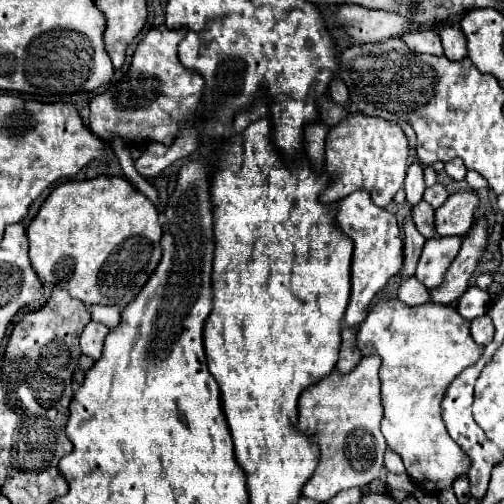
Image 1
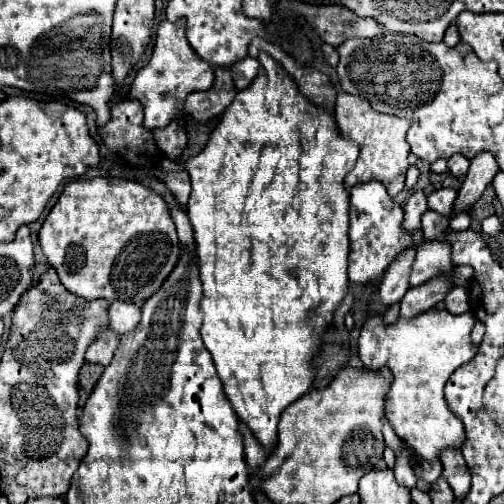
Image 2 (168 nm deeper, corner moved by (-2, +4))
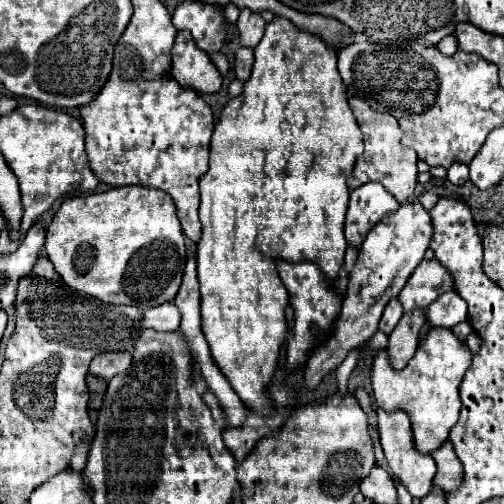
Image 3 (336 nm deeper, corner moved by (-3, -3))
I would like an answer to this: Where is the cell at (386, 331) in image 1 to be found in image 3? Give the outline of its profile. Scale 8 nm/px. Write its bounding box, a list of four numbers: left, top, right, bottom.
[370,328,472,454]

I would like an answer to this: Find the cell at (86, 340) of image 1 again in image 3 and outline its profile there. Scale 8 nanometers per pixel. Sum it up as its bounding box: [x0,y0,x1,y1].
[90,352,132,380]

